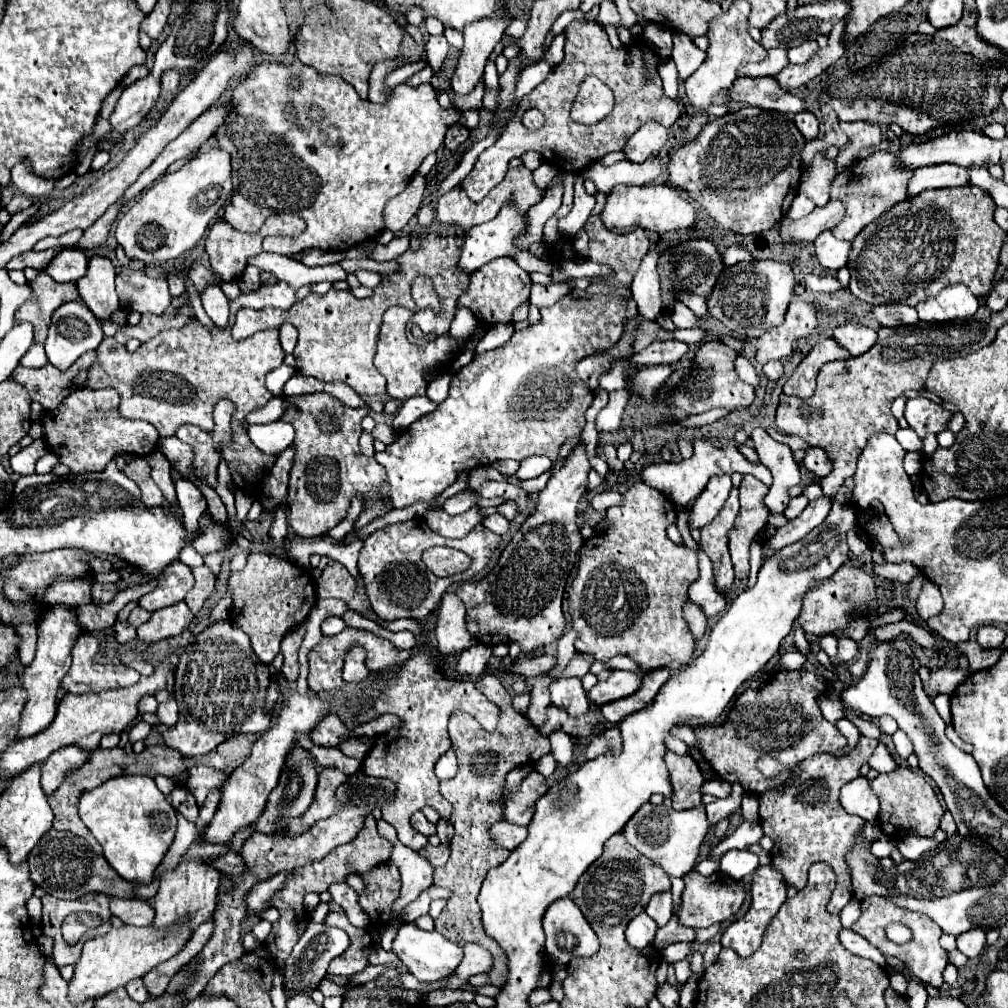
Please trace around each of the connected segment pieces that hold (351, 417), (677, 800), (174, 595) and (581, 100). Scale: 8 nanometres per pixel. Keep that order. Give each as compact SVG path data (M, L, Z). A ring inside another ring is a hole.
M314 392L314 394L300 394L300 396L284 396L286 408L280 420L290 422L296 430L296 438L292 442L292 448L296 450L292 470L290 470L290 486L288 486L288 522L293 530L306 539L318 538L326 535L326 530L340 524L350 508L350 500L354 496L368 496L378 486L378 506L366 506L356 518L354 528L362 528L374 518L384 516L388 510L392 510L390 498L388 498L388 480L382 466L360 452L358 438L362 434L362 418L370 414L368 408L346 408L340 404L338 398ZM320 408L328 408L338 424L340 430L334 434L320 432L316 424L316 414Z
M666 752L664 756L666 768L672 774L672 808L674 810L684 810L684 808L694 808L700 806L700 786L704 784L702 772L698 764L690 756L678 756L674 752Z
M172 562L160 574L158 586L150 594L142 596L138 600L138 604L148 612L156 612L160 608L166 608L166 606L172 606L176 602L182 602L192 586L194 586L192 570L182 562Z
M586 76L572 106L572 118L582 124L600 122L612 110L612 96L608 88L596 78Z

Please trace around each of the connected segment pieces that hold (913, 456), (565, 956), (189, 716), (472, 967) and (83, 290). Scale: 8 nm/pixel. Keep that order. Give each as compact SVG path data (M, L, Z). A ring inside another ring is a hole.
M906 452L904 470L908 472L908 476L918 474L922 470L922 454L918 454L918 452Z
M560 898L546 910L544 932L546 932L546 954L552 964L568 964L572 958L592 956L598 952L598 936L582 916L580 908L570 898Z
M222 620L206 628L180 652L176 666L176 700L180 708L178 722L162 732L164 744L184 756L212 752L234 734L266 732L270 714L264 712L270 668L254 654L250 638L232 622Z
M466 944L466 946L464 946L464 960L462 960L460 966L458 966L456 976L450 978L450 990L458 990L458 986L466 984L470 976L480 974L480 972L488 972L490 966L492 966L490 952L482 950L480 946Z
M96 254L88 260L86 276L76 282L82 300L96 314L98 320L108 320L110 314L118 308L114 276L116 268L110 258Z

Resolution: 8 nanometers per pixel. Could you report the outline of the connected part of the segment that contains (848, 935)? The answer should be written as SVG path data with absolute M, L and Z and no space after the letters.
M842 928L840 930L840 940L842 940L842 944L850 950L850 952L854 952L854 954L858 954L858 956L864 956L864 958L870 958L870 960L876 960L878 962L878 966L886 966L886 960L884 960L884 956L882 956L882 952L878 952L874 946L870 946L864 938L860 938L856 932L852 932L852 930L848 930L848 928Z

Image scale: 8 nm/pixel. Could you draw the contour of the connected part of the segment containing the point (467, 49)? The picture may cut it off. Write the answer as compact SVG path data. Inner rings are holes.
M500 8L494 16L472 22L462 30L464 46L462 46L462 54L458 58L454 76L452 76L452 90L456 94L470 94L476 88L478 80L484 74L484 66L486 66L490 52L500 42L504 30L510 24L504 18L506 14Z

